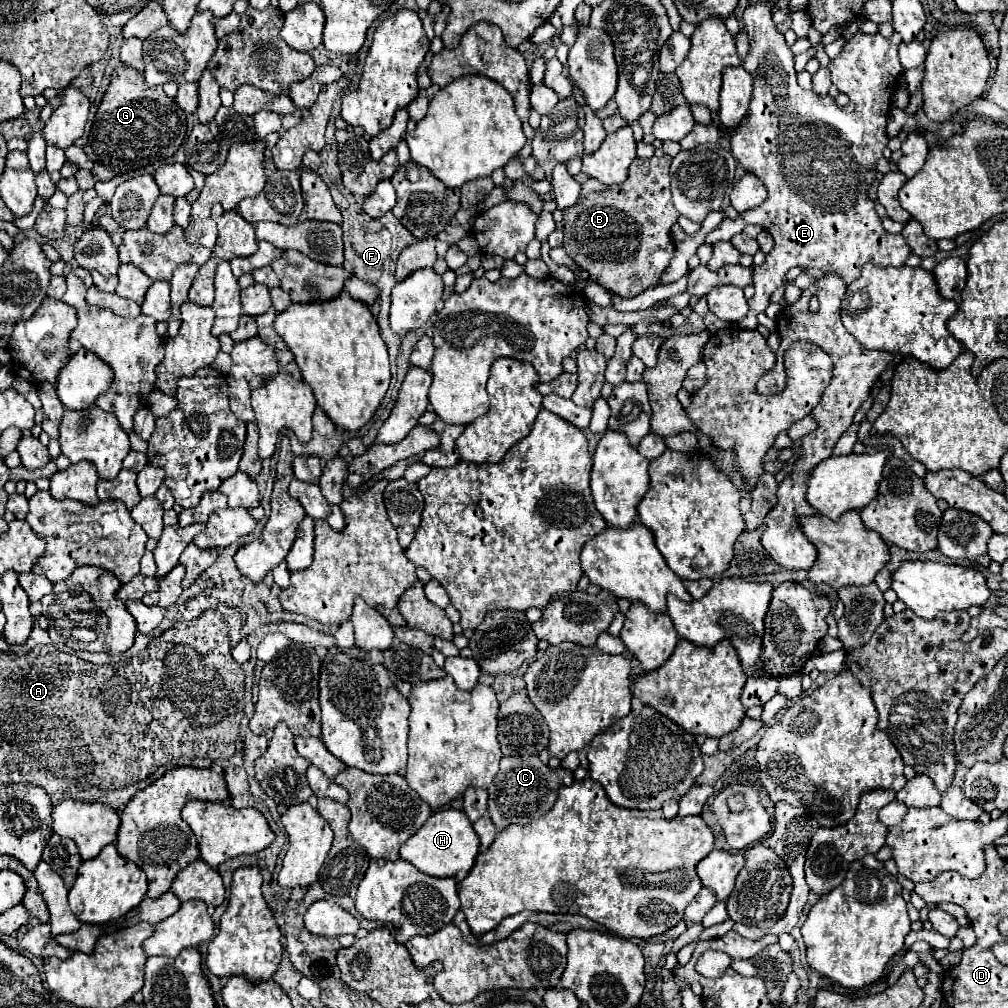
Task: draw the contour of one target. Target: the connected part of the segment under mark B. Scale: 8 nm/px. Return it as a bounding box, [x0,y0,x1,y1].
[563,155,679,298]

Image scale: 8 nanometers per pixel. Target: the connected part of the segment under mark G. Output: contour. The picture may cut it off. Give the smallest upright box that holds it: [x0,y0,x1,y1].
[83,66,187,180]

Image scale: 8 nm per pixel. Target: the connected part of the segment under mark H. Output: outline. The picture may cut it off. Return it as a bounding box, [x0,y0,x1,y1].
[401,808,479,878]

